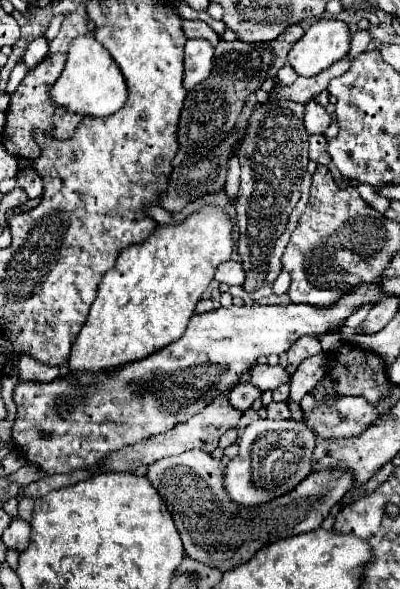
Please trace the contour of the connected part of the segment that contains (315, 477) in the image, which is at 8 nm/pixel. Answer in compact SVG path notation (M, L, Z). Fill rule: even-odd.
M190 450L176 456L166 456L160 462L150 464L146 472L146 478L158 490L174 518L186 554L222 572L248 562L266 544L320 528L330 508L354 486L350 470L336 466L330 470L312 472L298 484L298 488L282 498L276 498L274 502L244 508L230 502L228 494L224 492L224 468L226 466L208 452Z

